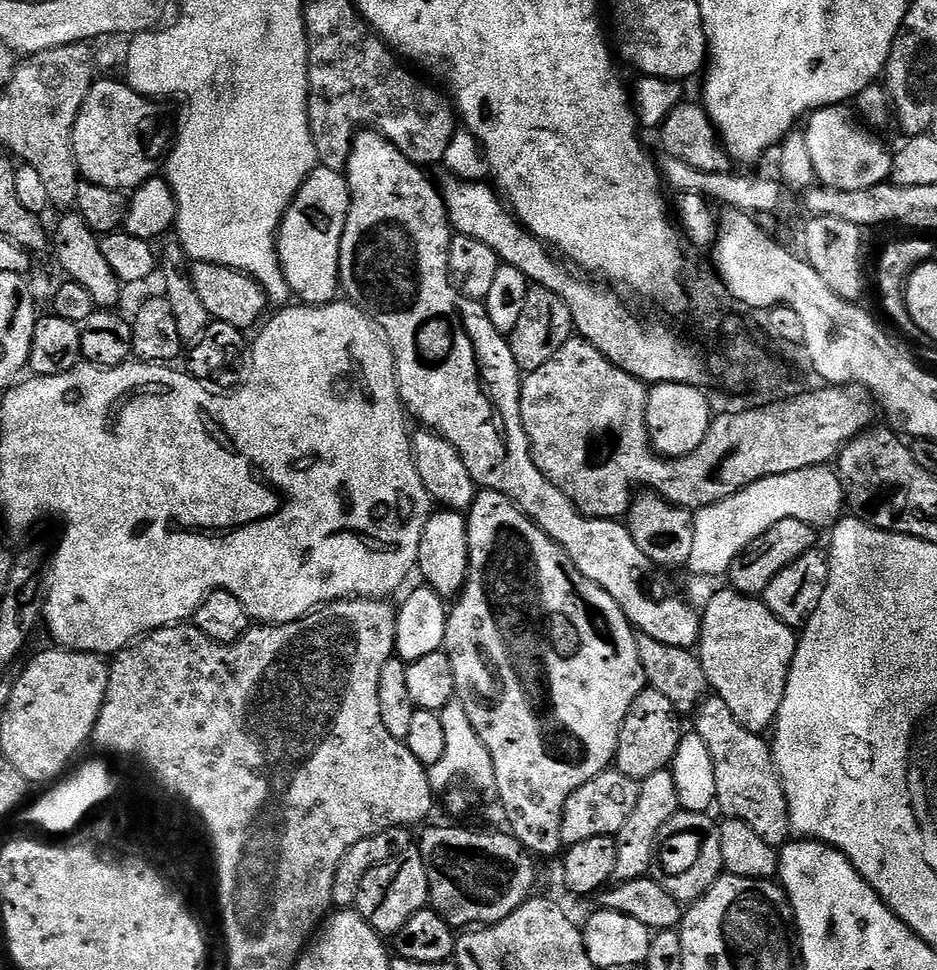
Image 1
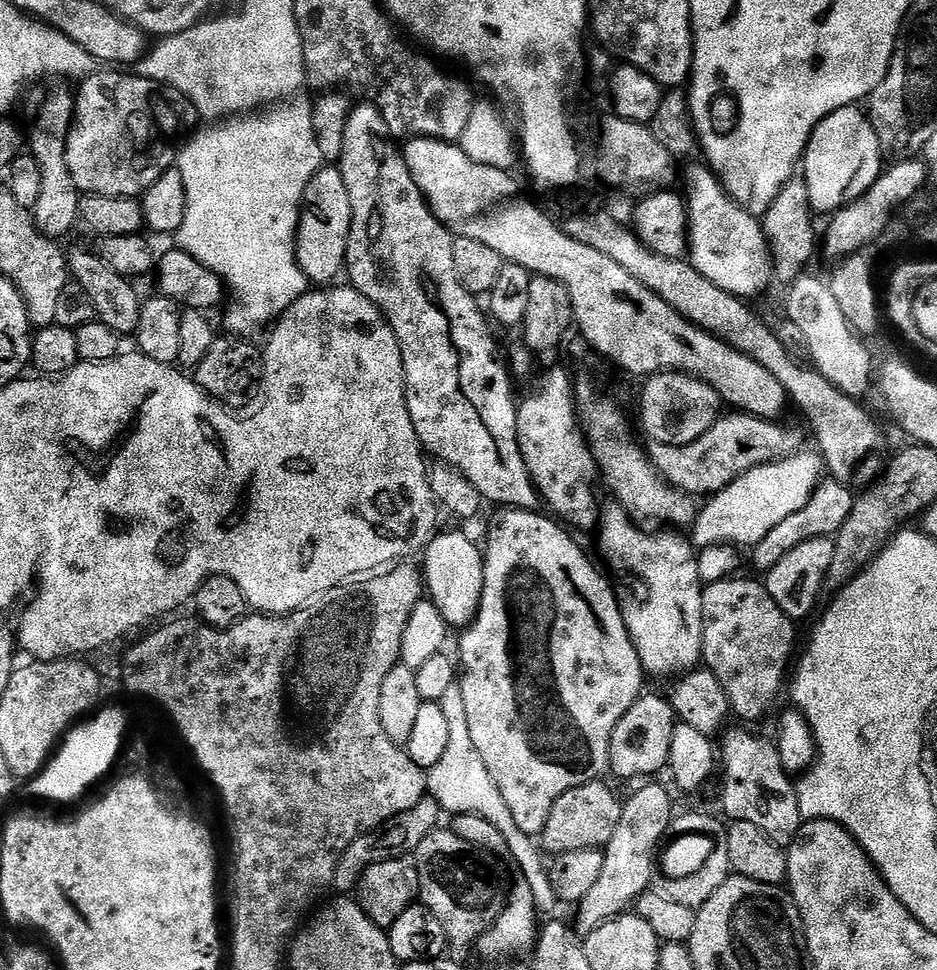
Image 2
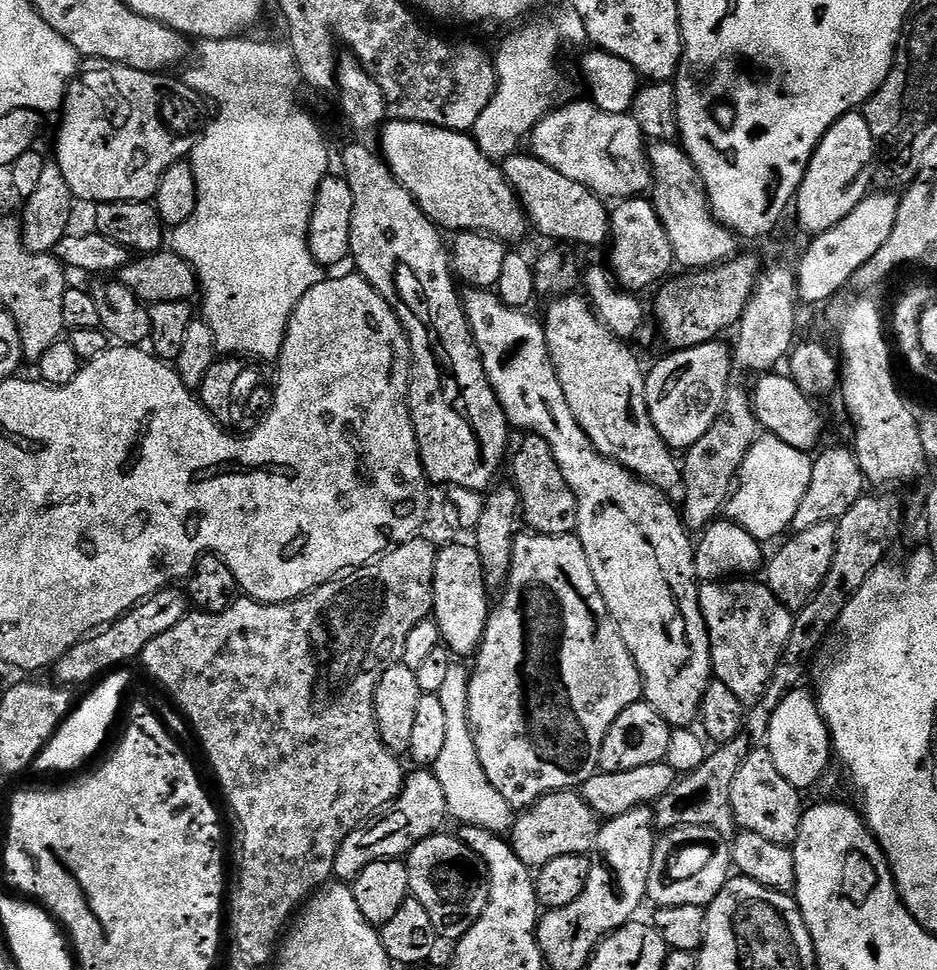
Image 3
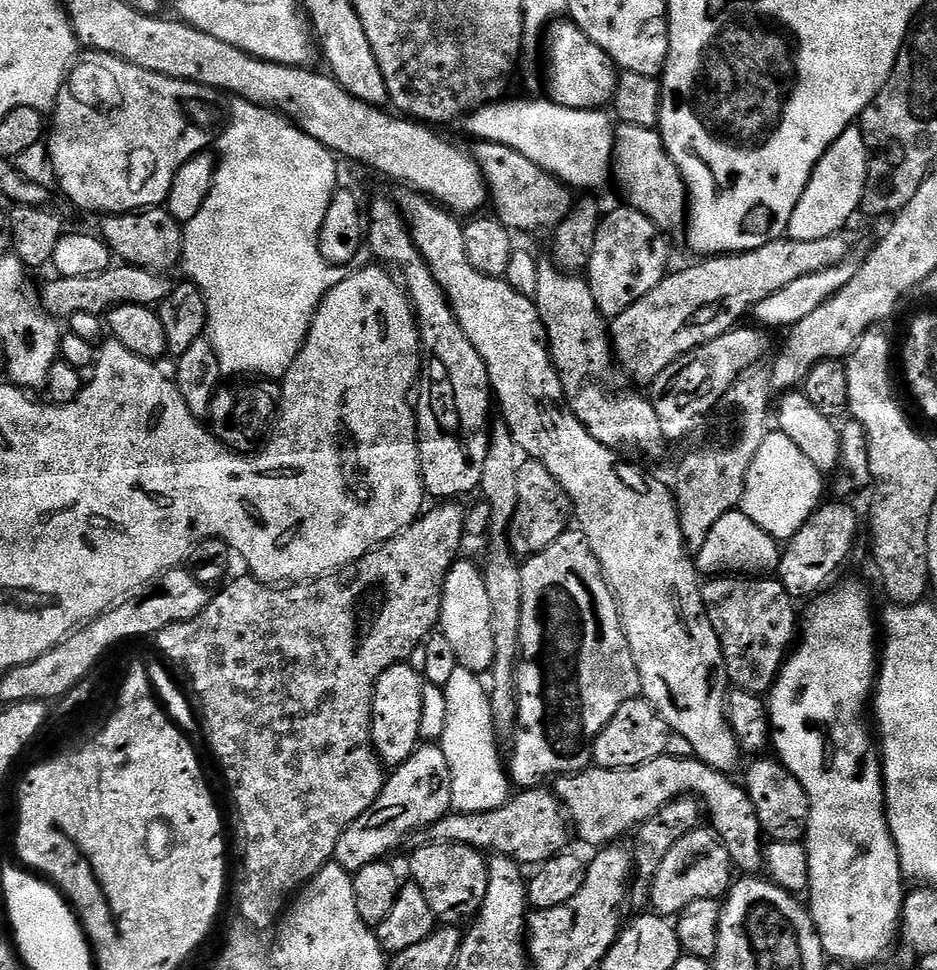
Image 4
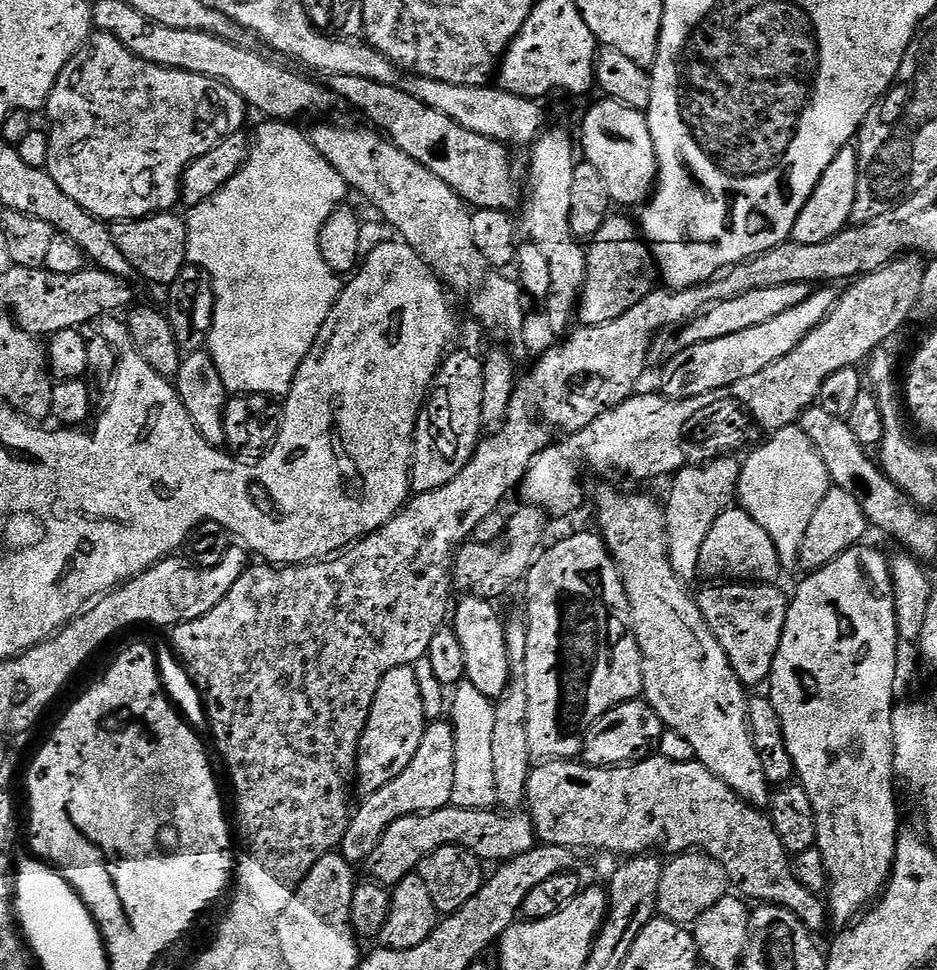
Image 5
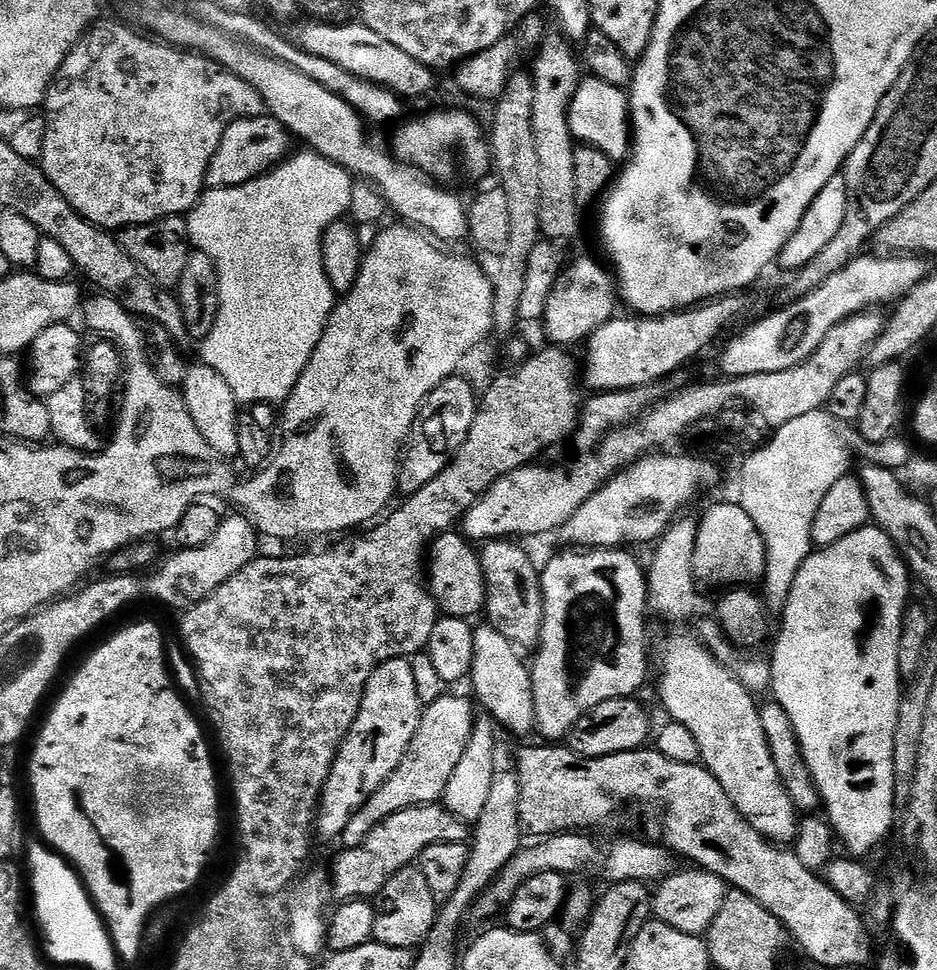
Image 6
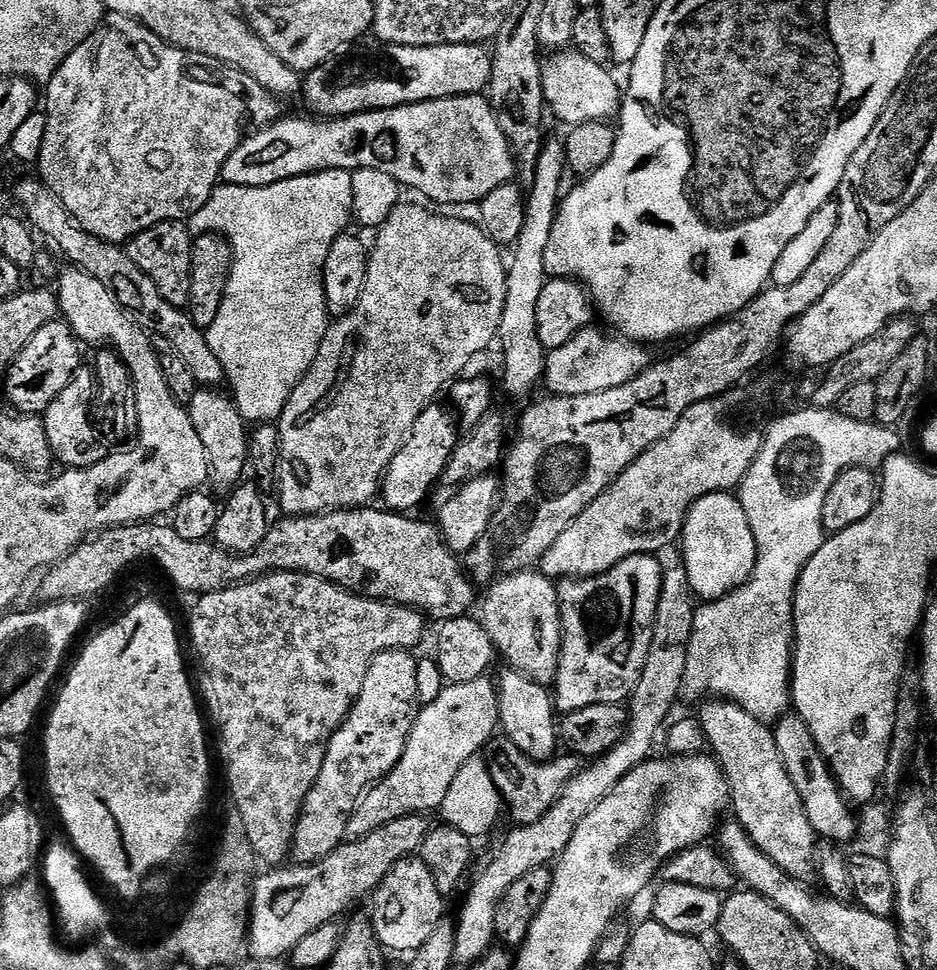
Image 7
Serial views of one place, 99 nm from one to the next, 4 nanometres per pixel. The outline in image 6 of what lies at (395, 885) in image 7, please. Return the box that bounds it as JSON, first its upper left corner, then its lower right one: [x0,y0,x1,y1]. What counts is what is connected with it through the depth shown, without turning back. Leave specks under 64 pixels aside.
[372,866,438,949]

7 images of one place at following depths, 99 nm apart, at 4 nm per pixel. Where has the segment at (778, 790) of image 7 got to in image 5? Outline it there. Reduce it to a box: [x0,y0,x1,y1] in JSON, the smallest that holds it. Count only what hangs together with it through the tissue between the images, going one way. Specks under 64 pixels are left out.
[596,488,770,809]

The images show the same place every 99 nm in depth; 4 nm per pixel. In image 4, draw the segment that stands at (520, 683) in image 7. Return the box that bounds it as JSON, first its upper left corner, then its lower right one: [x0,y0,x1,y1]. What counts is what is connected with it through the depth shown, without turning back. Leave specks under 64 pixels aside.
[438,558,494,674]

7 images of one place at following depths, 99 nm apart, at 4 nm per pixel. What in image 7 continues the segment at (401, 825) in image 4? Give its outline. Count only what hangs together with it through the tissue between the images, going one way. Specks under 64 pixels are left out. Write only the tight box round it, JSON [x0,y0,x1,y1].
[346,676,500,840]

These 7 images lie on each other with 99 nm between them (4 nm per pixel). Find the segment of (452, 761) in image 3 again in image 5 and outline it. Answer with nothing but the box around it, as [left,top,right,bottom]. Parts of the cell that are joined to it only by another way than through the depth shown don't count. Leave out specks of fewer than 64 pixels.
[450,678,496,809]

